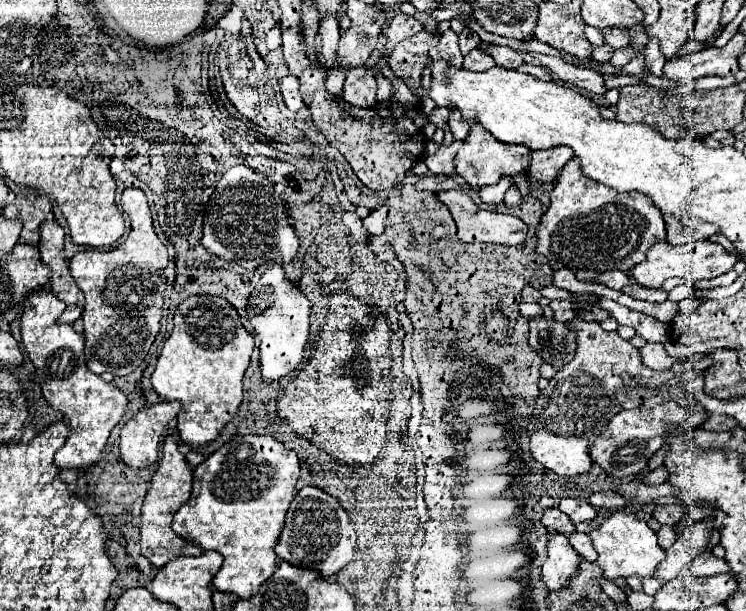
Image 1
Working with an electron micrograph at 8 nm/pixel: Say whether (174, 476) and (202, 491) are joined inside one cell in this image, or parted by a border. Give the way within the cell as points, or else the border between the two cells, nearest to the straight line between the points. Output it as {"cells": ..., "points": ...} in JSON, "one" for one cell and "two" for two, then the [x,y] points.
{"cells":"two","points":[[193,470],[191,497],[174,515],[172,529],[178,537],[183,537],[185,540],[190,541],[190,543],[199,545],[205,551]]}

